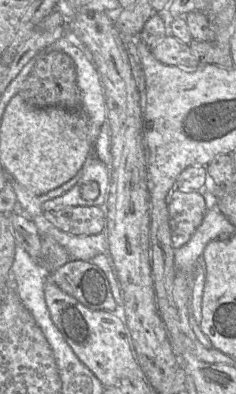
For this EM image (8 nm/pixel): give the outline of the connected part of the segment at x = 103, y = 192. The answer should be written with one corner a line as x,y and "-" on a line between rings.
91,154
80,172
81,178
68,192
42,204
43,212
65,207
101,207
106,202
110,185
108,167

